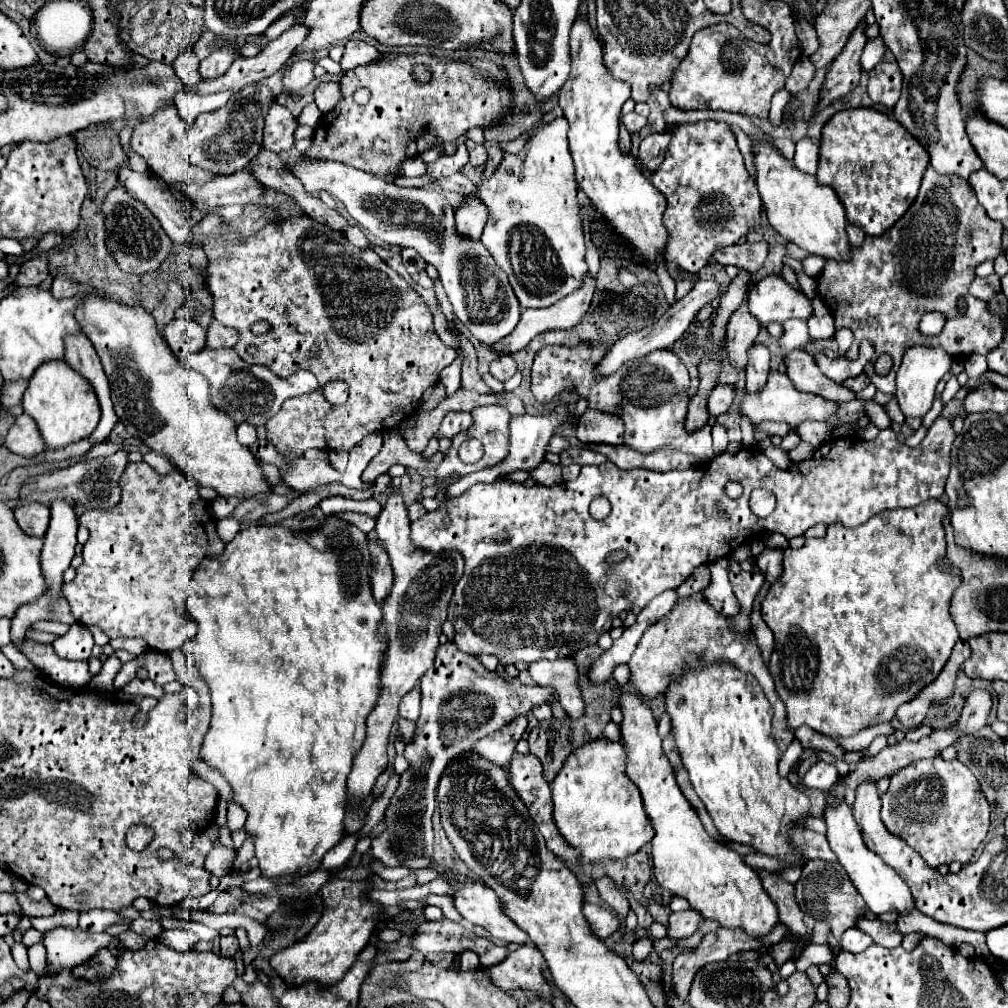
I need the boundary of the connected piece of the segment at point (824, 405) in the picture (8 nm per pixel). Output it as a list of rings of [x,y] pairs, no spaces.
[[[769,371],[769,377],[767,377],[767,383],[755,391],[755,393],[749,393],[747,389],[741,391],[741,399],[739,399],[739,415],[741,417],[747,417],[751,421],[753,427],[757,427],[759,423],[763,421],[783,421],[787,423],[791,429],[795,429],[801,421],[807,421],[807,419],[813,419],[813,421],[825,421],[827,417],[831,417],[837,409],[837,403],[833,401],[827,401],[823,397],[817,397],[813,393],[801,393],[797,389],[793,389],[791,381],[787,375],[781,375],[779,371]]]

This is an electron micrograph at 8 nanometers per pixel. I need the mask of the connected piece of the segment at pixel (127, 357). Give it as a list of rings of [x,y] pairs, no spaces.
[[[89,297],[81,309],[77,309],[77,321],[83,327],[83,333],[91,339],[105,375],[111,385],[111,399],[119,419],[123,421],[129,435],[145,441],[153,451],[167,455],[173,465],[179,465],[187,477],[193,477],[203,487],[215,489],[219,495],[237,495],[237,497],[261,497],[269,495],[269,483],[265,481],[261,467],[255,463],[249,447],[237,443],[235,425],[217,411],[209,401],[209,383],[197,371],[185,369],[171,349],[165,345],[165,339],[155,327],[155,319],[141,307],[129,307],[119,301],[101,301],[101,297]]]

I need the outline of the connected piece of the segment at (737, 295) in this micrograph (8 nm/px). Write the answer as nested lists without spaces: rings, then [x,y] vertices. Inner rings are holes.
[[[739,271],[739,275],[731,281],[731,285],[727,287],[727,291],[723,293],[721,297],[721,305],[717,309],[717,317],[713,321],[713,327],[711,327],[711,347],[717,347],[723,337],[725,337],[725,325],[729,321],[729,315],[743,303],[745,295],[747,295],[747,289],[749,289],[749,273],[745,271]]]

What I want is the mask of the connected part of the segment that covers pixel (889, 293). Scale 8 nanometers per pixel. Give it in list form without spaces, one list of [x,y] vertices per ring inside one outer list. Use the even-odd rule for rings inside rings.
[[[929,167],[917,199],[907,213],[881,237],[865,235],[863,245],[851,249],[849,259],[827,259],[817,279],[819,295],[825,299],[835,319],[835,329],[849,327],[855,335],[851,359],[857,357],[859,341],[871,341],[875,355],[889,353],[893,357],[891,373],[877,377],[873,357],[865,365],[865,375],[885,393],[895,393],[895,371],[903,351],[911,343],[943,347],[951,357],[967,357],[971,353],[987,355],[1003,339],[1005,321],[987,311],[987,303],[969,295],[969,285],[975,279],[975,267],[1001,253],[1003,225],[987,217],[977,201],[971,185],[959,177],[939,175]],[[959,299],[965,299],[965,309],[959,309]],[[939,311],[947,317],[943,331],[927,337],[919,331],[919,321],[925,313]]]

